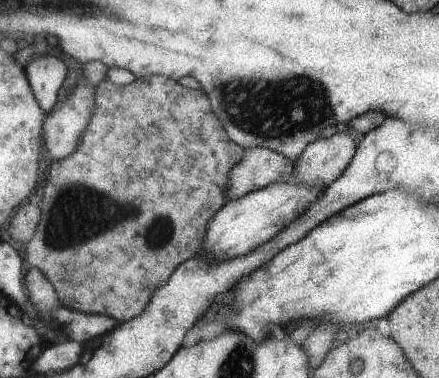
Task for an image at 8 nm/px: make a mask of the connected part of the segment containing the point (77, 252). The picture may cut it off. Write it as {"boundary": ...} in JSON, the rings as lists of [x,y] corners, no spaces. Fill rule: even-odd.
{"boundary":[[[147,76],[137,78],[129,85],[119,85],[110,78],[104,78],[97,84],[96,91],[97,109],[94,112],[94,118],[90,120],[90,130],[86,130],[84,142],[81,142],[82,148],[80,150],[78,148],[76,154],[70,154],[64,160],[54,161],[56,166],[52,168],[52,176],[48,176],[50,182],[46,186],[46,194],[40,206],[42,220],[40,220],[34,238],[26,244],[26,260],[32,267],[40,268],[46,273],[47,278],[55,285],[64,307],[71,307],[75,311],[83,311],[86,314],[108,315],[118,320],[119,323],[123,323],[144,312],[146,305],[153,297],[154,290],[166,284],[183,262],[203,254],[203,244],[210,221],[228,201],[227,188],[230,182],[230,171],[245,157],[246,148],[230,138],[221,118],[214,114],[210,98],[204,90],[190,90],[182,86],[180,82],[174,82],[166,76]]]}

